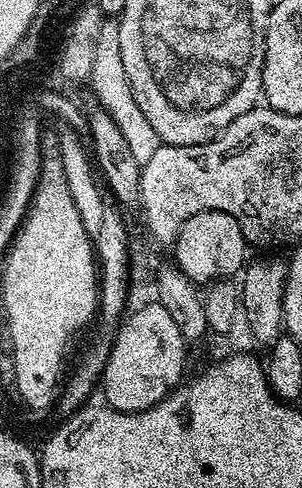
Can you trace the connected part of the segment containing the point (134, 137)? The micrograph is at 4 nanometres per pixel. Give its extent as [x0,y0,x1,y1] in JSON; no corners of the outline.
[88,18,159,165]

